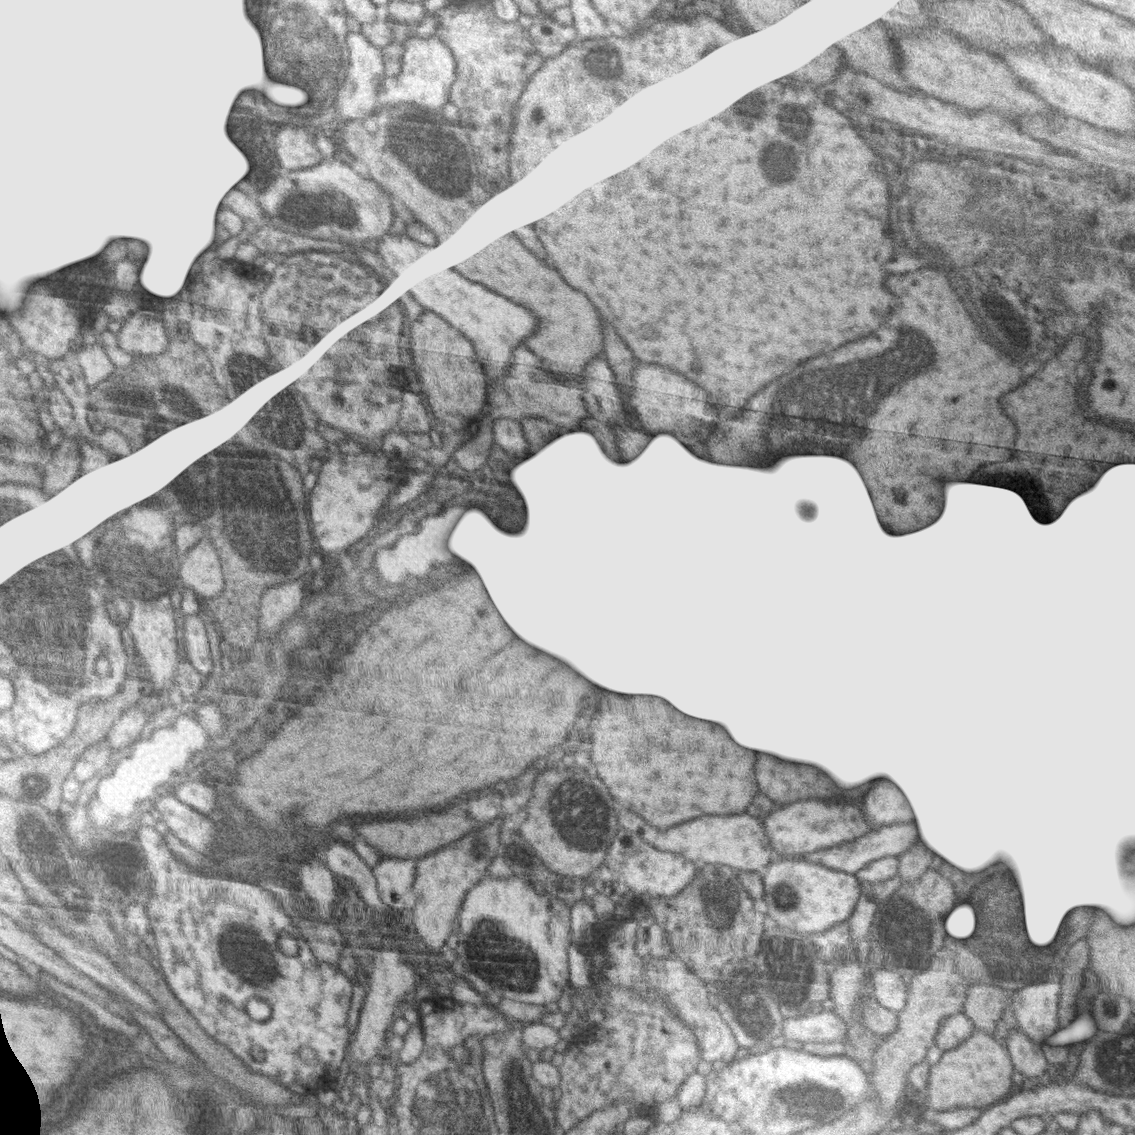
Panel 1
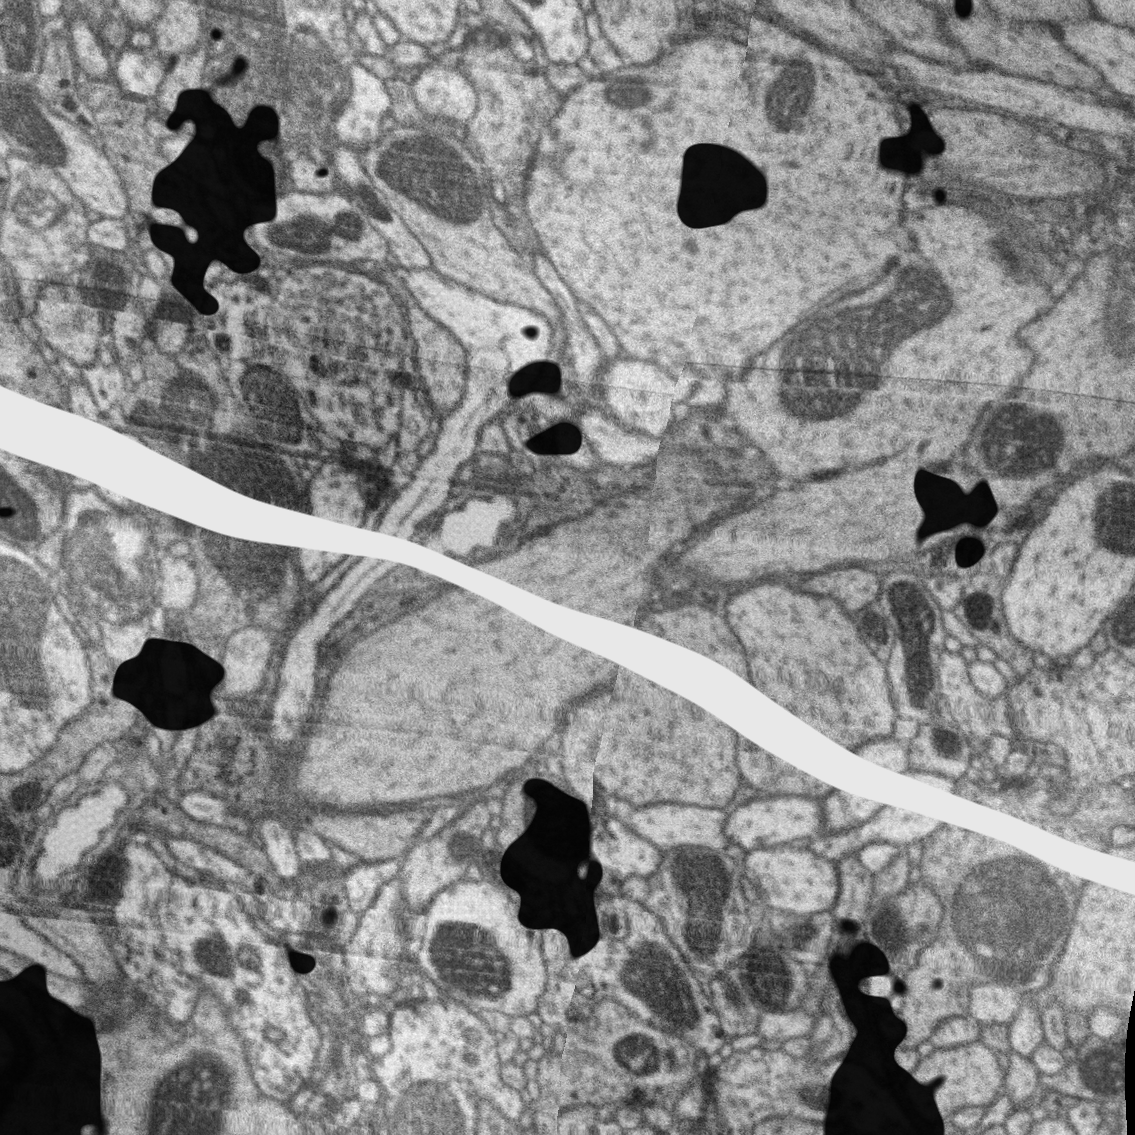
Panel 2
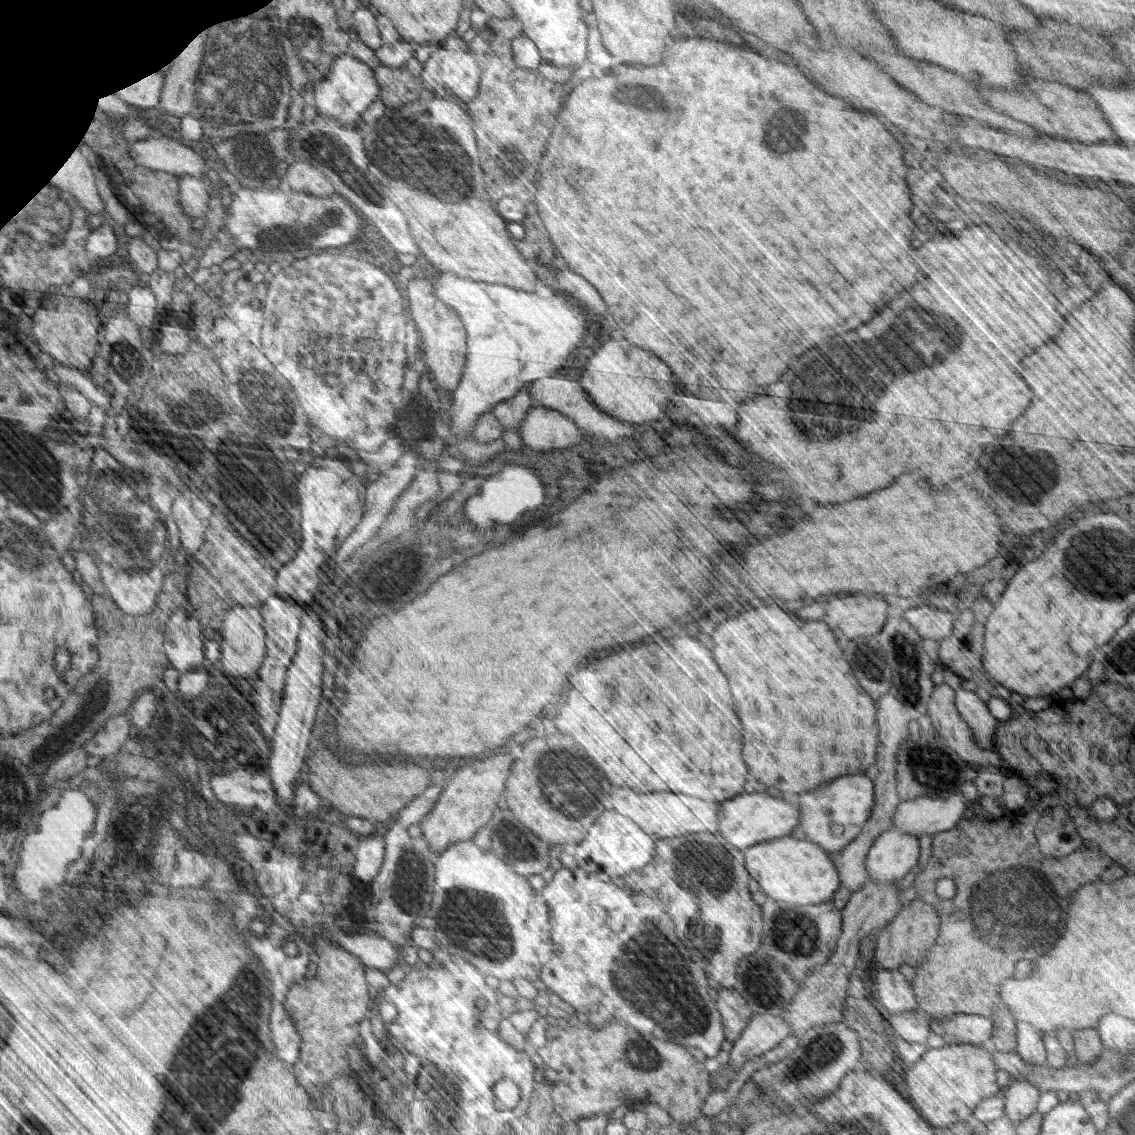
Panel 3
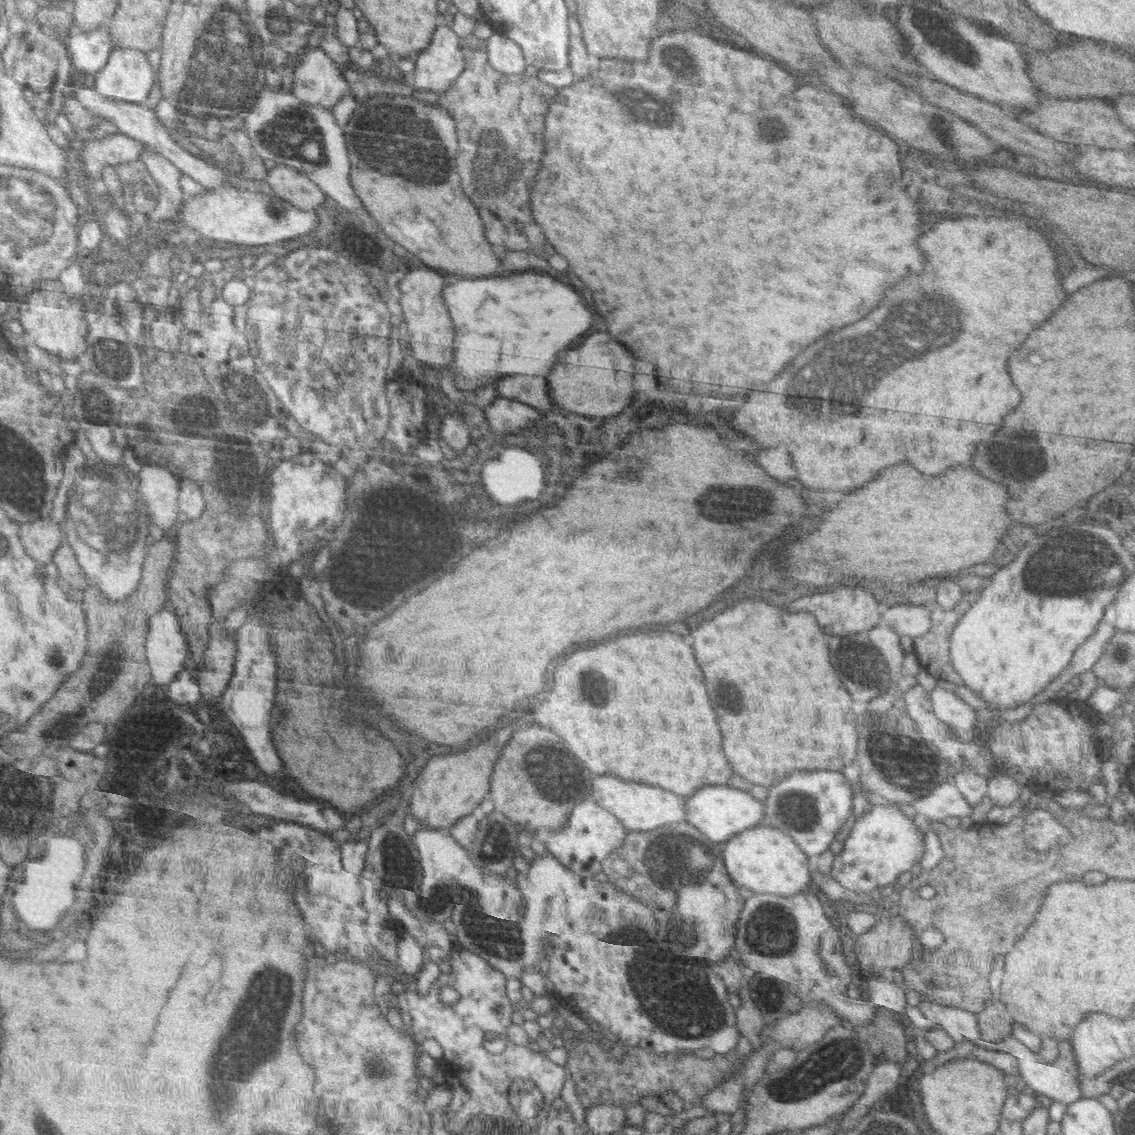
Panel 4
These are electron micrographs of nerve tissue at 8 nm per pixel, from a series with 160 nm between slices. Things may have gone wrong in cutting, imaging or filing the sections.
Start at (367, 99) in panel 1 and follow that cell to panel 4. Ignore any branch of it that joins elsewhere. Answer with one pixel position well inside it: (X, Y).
(317, 79)

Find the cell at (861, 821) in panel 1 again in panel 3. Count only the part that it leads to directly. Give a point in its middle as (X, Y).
(745, 820)

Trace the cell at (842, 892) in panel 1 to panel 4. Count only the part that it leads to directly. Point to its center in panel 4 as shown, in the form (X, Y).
(762, 859)

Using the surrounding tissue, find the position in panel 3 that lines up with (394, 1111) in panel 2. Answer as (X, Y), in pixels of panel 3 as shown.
(403, 1078)

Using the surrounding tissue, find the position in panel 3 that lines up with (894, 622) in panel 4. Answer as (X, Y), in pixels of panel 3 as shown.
(912, 627)

